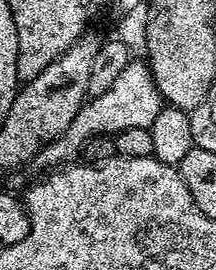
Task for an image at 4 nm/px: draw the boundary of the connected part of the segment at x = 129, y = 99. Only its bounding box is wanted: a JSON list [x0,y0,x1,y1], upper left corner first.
[41,63,165,166]

